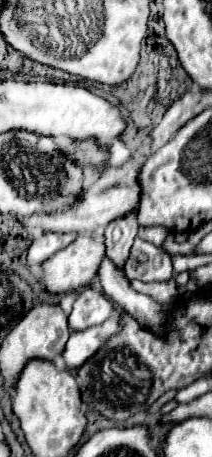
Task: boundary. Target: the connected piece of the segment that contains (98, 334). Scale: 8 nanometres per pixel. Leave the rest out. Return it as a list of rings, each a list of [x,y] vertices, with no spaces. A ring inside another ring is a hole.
[[[115,312],[101,326],[93,326],[89,330],[81,330],[81,332],[71,332],[71,336],[65,344],[65,350],[61,354],[67,370],[77,370],[77,366],[81,366],[87,358],[91,358],[107,342],[109,336],[113,336],[121,330],[121,326],[119,326],[121,314],[123,312]],[[75,356],[77,356],[77,360],[75,360]]]

